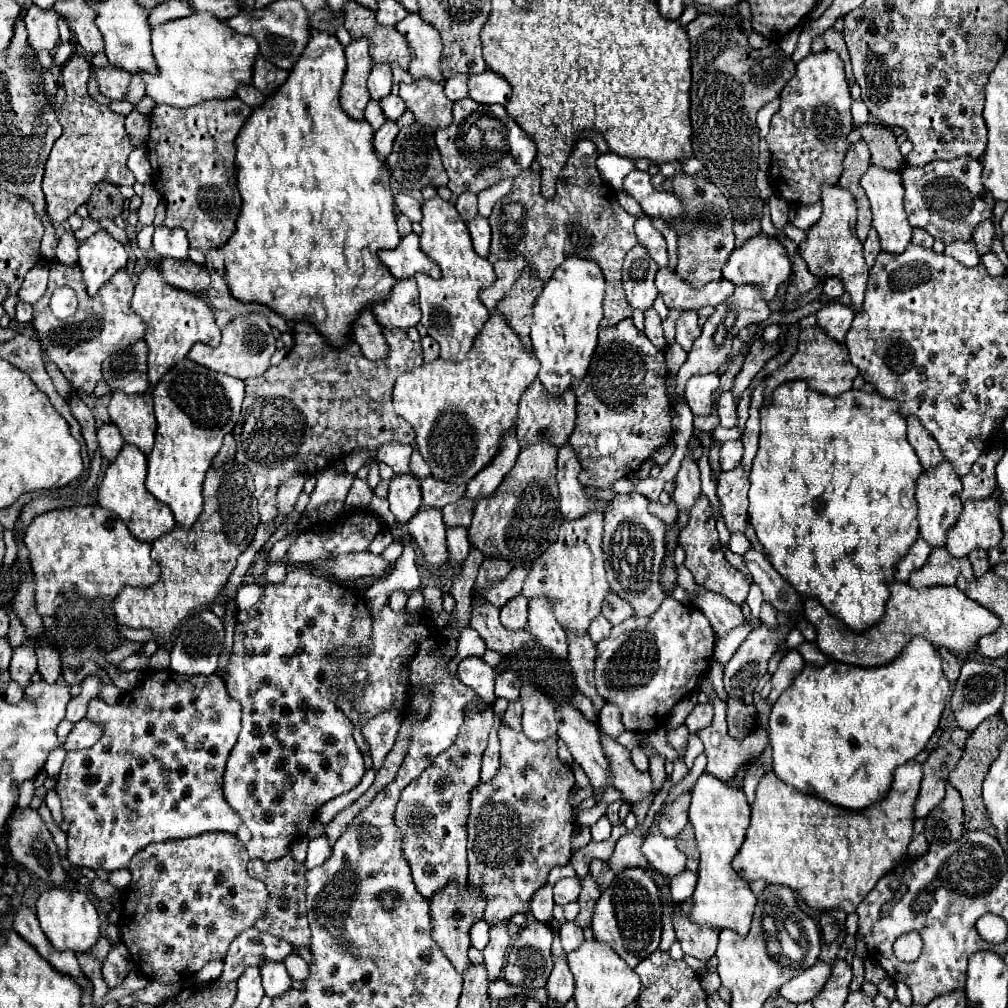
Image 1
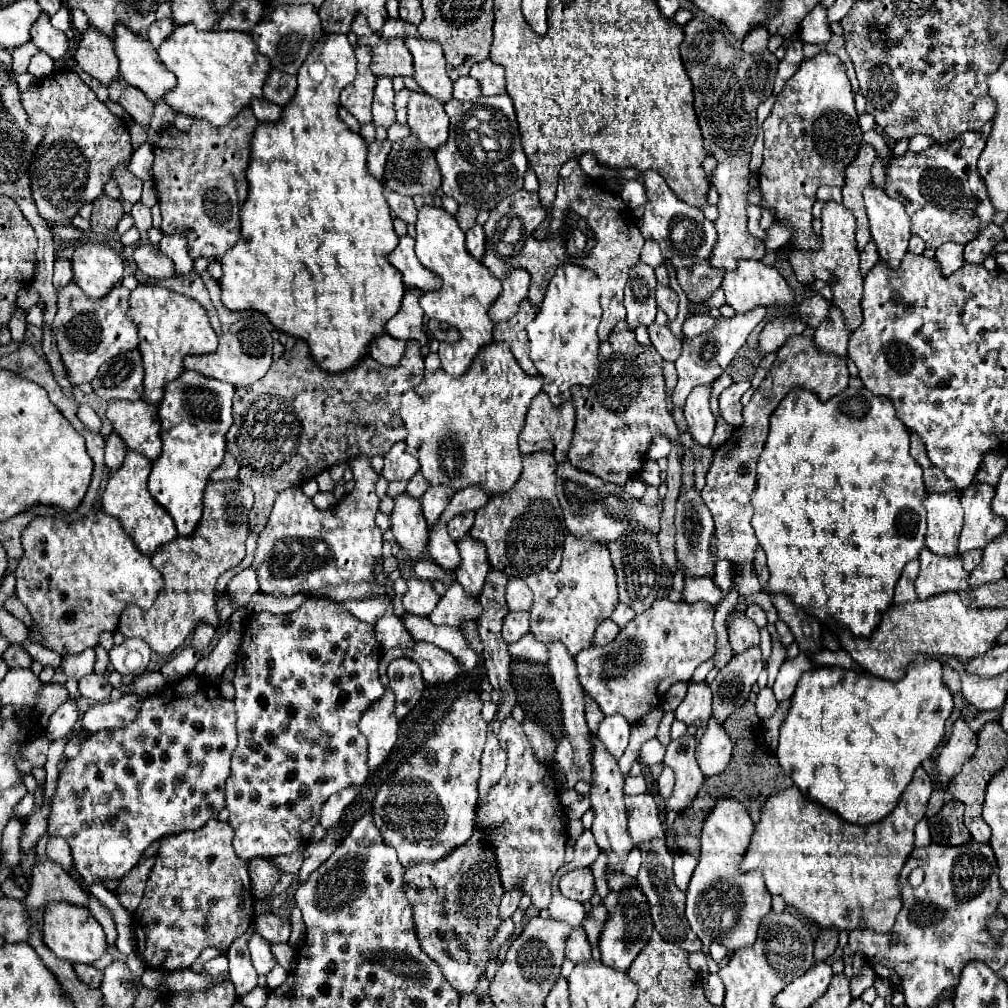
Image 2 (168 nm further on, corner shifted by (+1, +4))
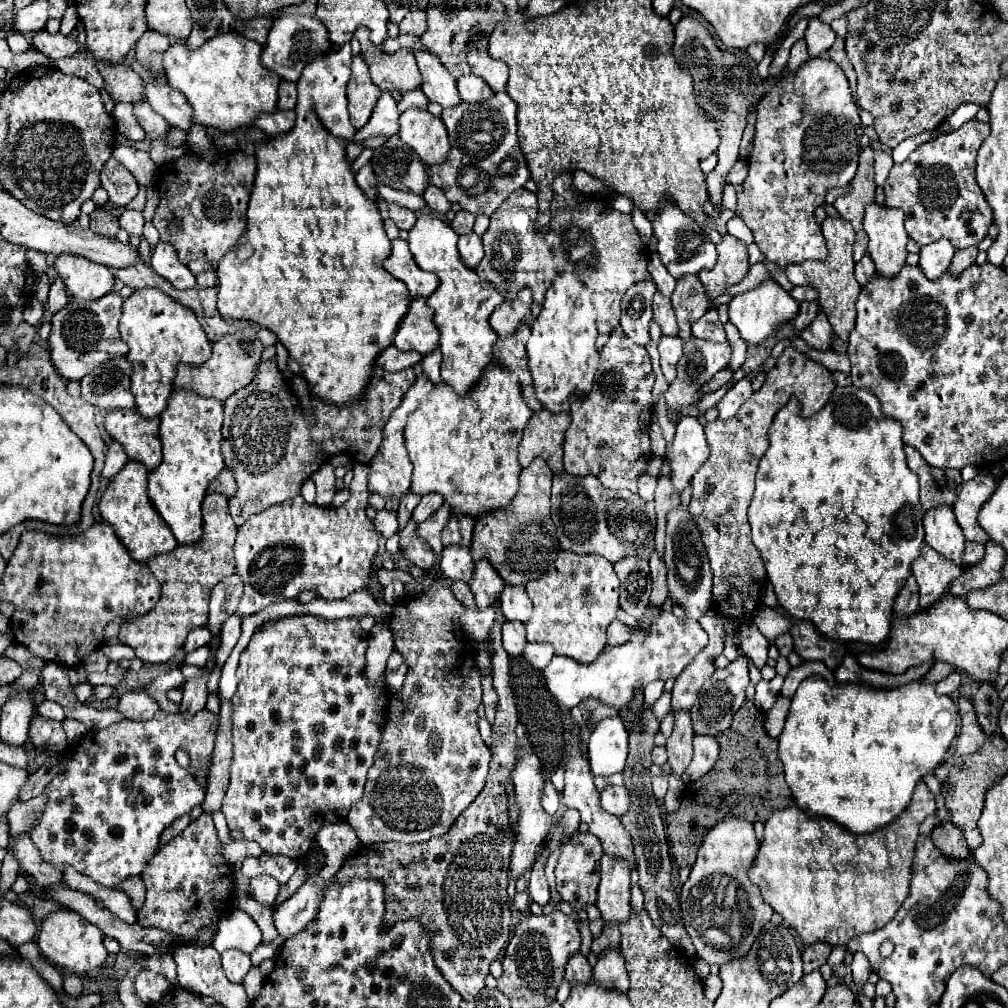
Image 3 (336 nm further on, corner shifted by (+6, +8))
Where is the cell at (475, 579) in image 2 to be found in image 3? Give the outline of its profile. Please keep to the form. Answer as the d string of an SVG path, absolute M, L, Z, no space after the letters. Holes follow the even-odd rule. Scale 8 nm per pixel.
M478 561L474 577L470 581L470 589L474 593L478 609L486 609L494 601L498 601L498 597L504 589L504 581L502 581L502 577L498 577L496 569L490 563Z

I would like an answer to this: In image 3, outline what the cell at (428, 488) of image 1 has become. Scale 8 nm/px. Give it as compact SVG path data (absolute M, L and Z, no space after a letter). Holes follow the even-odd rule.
M430 493L430 495L424 495L422 501L418 503L418 507L414 509L412 513L412 519L414 521L426 521L432 513L436 513L440 507L442 507L442 495L438 493Z

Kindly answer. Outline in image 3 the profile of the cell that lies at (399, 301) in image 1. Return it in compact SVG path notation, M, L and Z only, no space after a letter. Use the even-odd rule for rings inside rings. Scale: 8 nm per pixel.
M412 299L408 313L398 327L394 347L400 351L418 351L420 355L428 355L438 345L438 329L434 325L434 315L426 305L426 299Z

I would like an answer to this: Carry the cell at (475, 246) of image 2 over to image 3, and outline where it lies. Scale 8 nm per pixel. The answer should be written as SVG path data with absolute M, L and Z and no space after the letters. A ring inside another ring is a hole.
M476 233L462 235L462 237L458 239L458 251L460 251L460 257L462 257L464 265L470 267L470 269L476 269L478 263L482 261L482 257L484 257L482 239L480 239Z

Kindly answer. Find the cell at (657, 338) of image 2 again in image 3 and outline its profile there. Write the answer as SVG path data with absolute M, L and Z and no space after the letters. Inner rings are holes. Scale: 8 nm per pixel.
M662 335L662 339L660 339L660 345L658 345L660 365L662 365L662 373L668 379L668 383L672 383L676 379L676 363L682 357L682 345L684 345L684 341L680 337Z

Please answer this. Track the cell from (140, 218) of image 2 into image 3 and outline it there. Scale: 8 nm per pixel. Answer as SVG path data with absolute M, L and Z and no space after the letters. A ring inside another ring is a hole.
M124 211L120 215L120 227L128 231L132 237L142 237L142 227L144 227L144 217L140 211Z

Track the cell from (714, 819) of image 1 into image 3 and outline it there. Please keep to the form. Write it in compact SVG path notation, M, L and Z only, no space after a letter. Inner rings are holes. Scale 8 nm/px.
M726 817L704 837L692 873L682 885L680 909L684 927L696 947L696 955L708 965L724 965L726 961L746 957L760 929L774 915L774 909L762 901L758 885L748 879L758 845L754 827L746 819Z

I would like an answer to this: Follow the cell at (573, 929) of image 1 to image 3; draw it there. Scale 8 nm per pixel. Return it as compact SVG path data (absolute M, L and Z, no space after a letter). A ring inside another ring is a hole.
M576 953L566 967L566 981L570 985L584 985L592 981L592 967L588 965L586 957L582 953Z

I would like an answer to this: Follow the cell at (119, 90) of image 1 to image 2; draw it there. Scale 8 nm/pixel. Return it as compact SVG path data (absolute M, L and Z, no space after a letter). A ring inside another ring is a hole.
M127 85L117 101L137 123L141 125L149 125L151 121L151 113L153 113L153 105L151 101L147 101L145 93L139 93L139 89L135 89L133 85Z

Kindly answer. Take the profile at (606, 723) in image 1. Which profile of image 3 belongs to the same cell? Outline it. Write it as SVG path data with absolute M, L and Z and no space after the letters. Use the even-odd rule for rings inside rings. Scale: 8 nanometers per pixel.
M608 717L596 725L588 743L588 761L594 775L612 775L624 769L628 733L620 717Z

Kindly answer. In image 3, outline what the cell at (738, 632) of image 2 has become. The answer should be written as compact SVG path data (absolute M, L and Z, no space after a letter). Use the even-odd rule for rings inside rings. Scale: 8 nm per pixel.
M754 623L740 625L740 653L750 657L758 669L762 669L768 661L768 647L770 641L758 631Z

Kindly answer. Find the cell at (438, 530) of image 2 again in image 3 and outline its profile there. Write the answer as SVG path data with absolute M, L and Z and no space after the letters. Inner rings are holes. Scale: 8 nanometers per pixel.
M458 545L444 547L440 557L440 573L452 581L470 583L470 577L474 575L474 561L470 557L470 551Z

